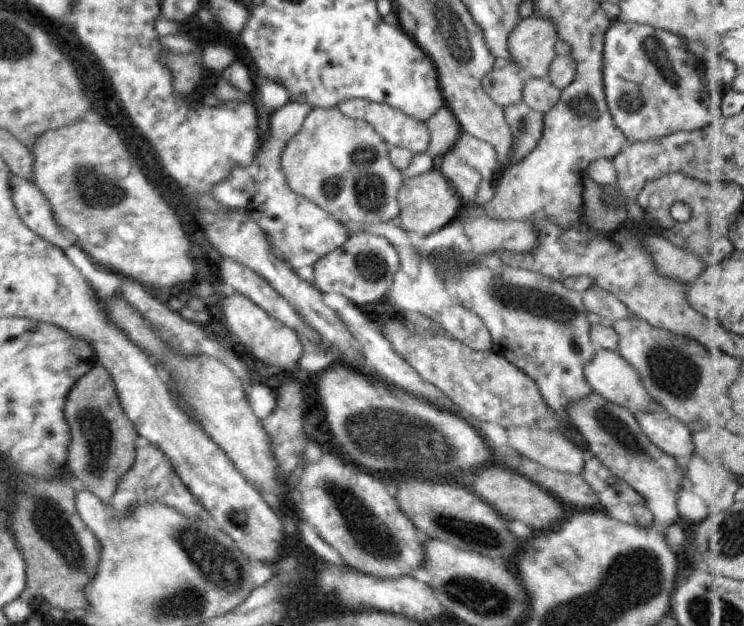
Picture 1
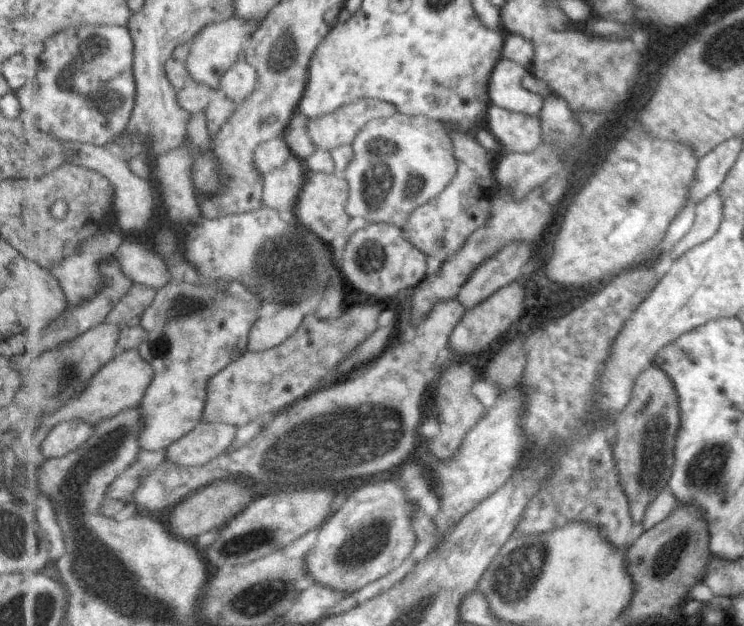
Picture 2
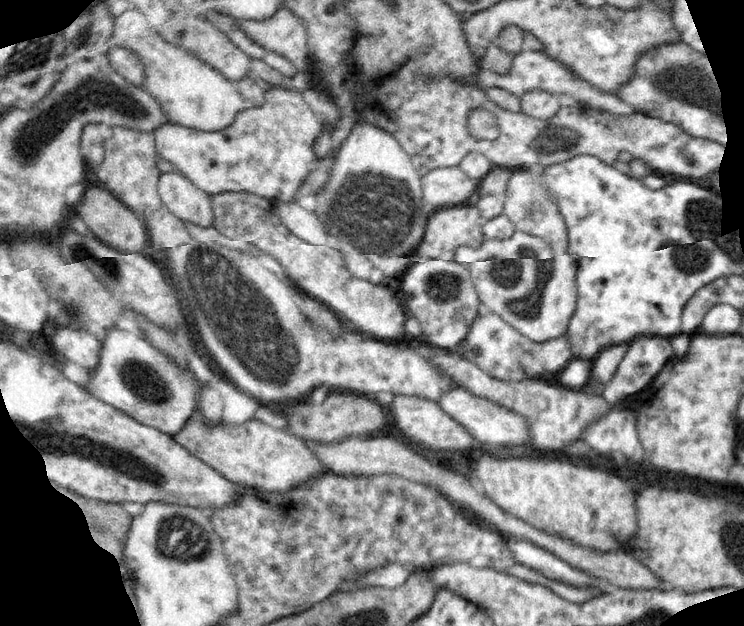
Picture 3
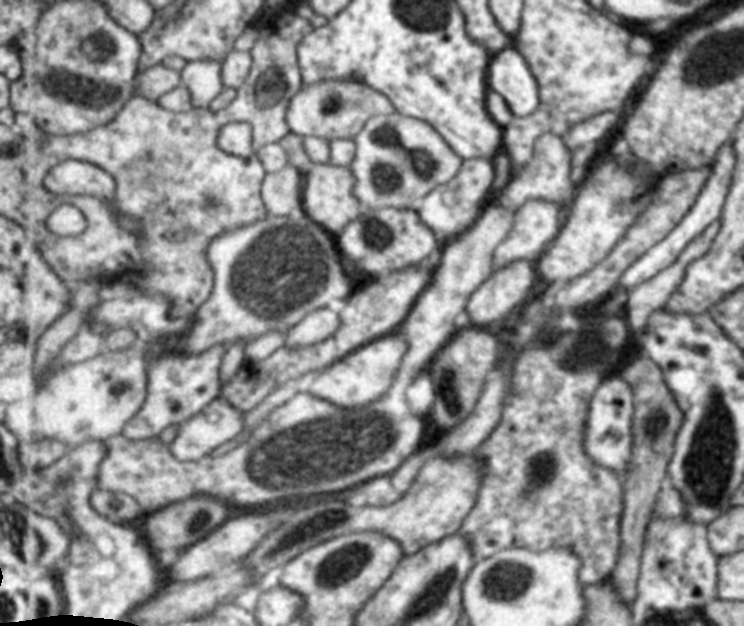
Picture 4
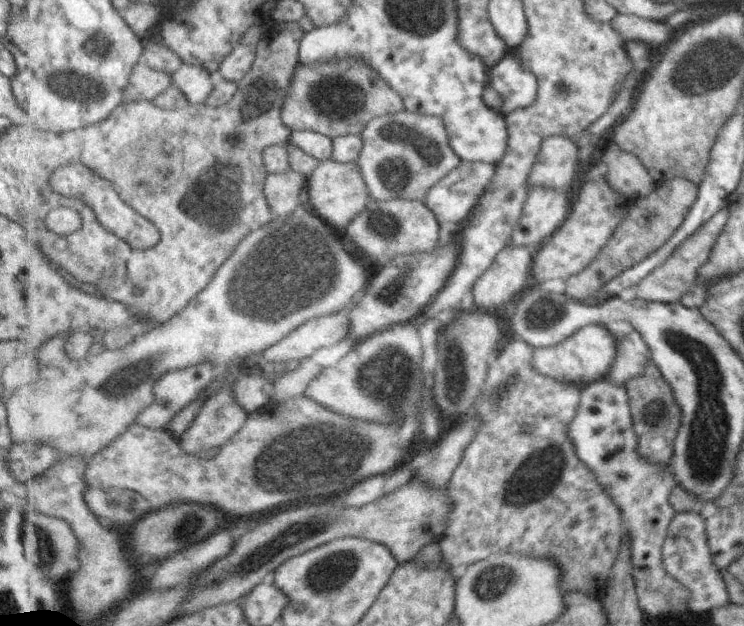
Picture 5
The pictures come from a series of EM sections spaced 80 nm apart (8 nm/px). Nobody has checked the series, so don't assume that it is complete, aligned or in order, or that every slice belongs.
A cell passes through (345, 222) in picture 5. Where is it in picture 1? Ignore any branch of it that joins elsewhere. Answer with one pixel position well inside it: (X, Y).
(424, 203)

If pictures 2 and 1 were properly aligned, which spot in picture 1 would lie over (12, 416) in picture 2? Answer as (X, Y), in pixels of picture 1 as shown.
(731, 416)

